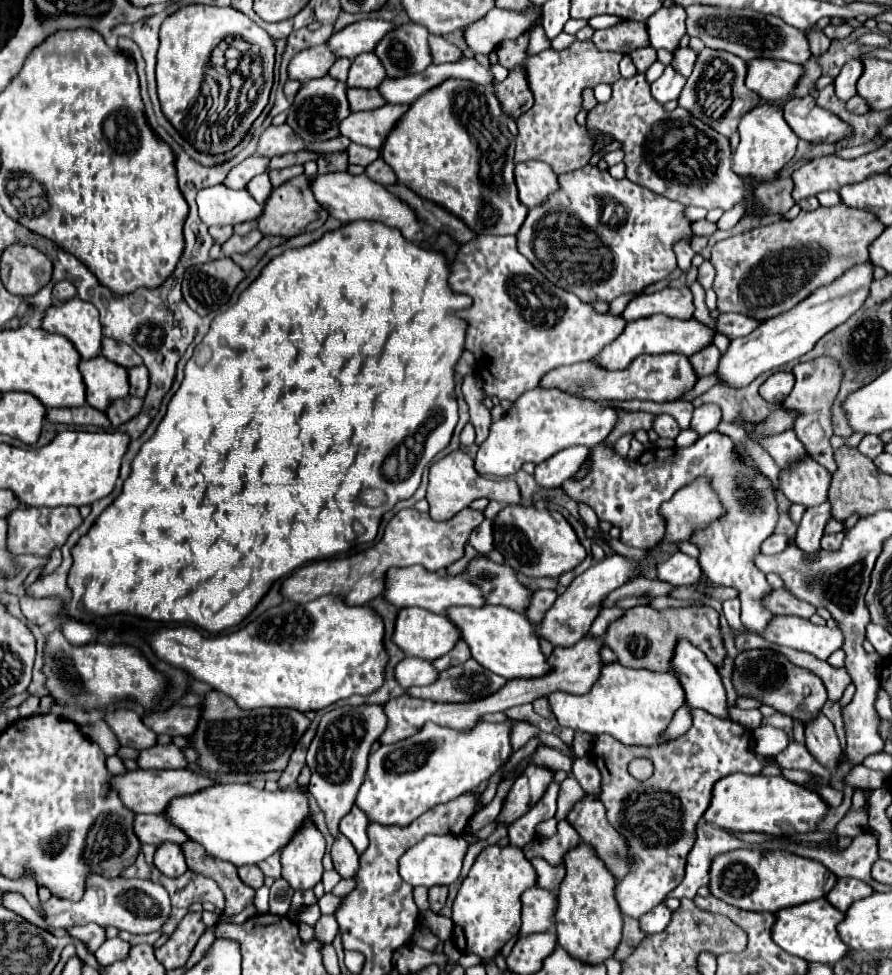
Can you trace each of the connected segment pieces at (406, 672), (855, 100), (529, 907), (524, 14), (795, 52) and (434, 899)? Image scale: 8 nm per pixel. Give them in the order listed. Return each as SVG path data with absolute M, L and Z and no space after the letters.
M406 657L396 667L396 679L402 687L414 687L414 685L430 685L434 679L438 679L438 669L426 659L418 657Z
M854 95L854 97L846 103L846 107L848 107L848 111L852 111L852 113L856 113L856 115L864 115L864 113L870 111L870 105L868 105L866 99L862 99L860 95Z
M530 887L524 891L522 899L522 929L520 935L540 933L552 929L556 897L542 887Z
M492 9L486 17L482 17L466 29L466 43L474 53L490 55L490 51L494 51L500 43L516 39L518 35L530 31L538 19L540 13L532 9Z
M690 5L686 7L686 33L698 37L706 47L716 51L728 51L742 59L766 57L766 59L784 59L792 63L806 63L810 59L810 47L806 35L796 27L790 27L782 19L750 9L724 9L724 7L706 7Z
M432 887L432 889L428 891L428 895L430 895L430 909L432 909L434 913L438 913L438 911L444 907L444 903L446 903L448 887Z

